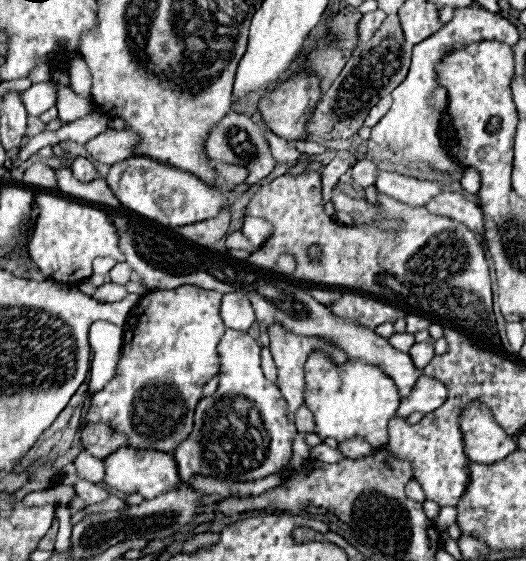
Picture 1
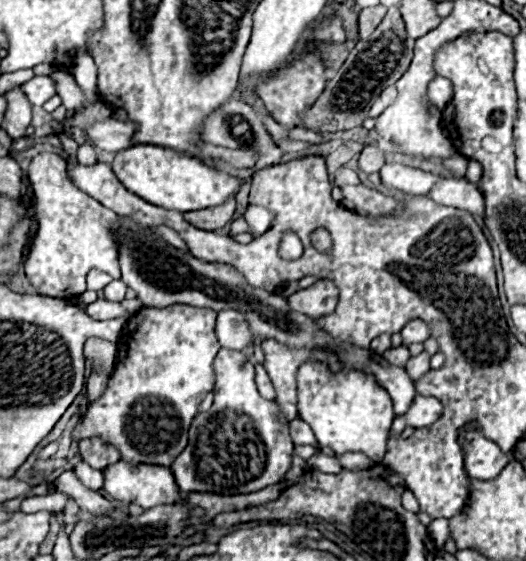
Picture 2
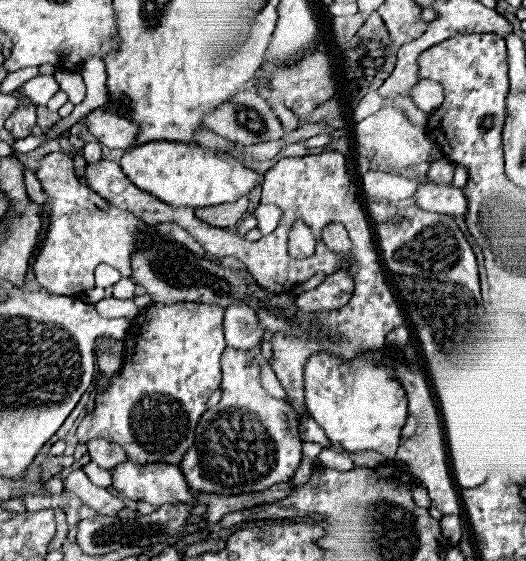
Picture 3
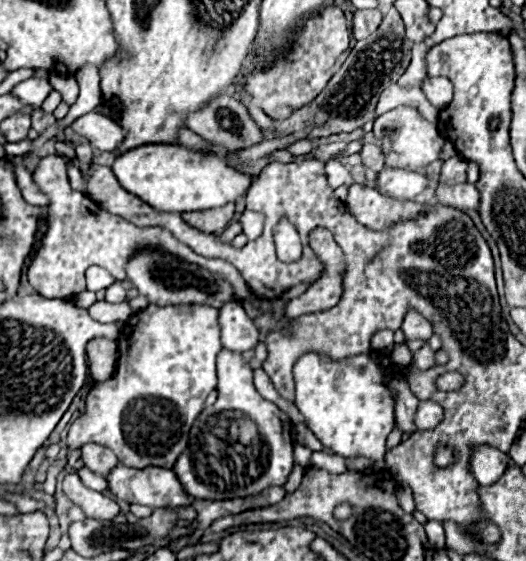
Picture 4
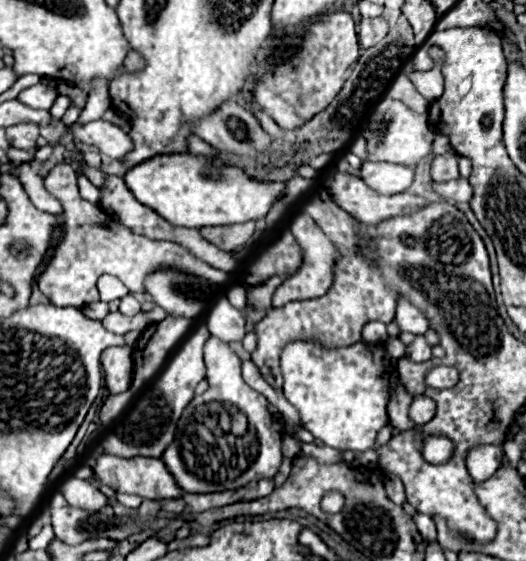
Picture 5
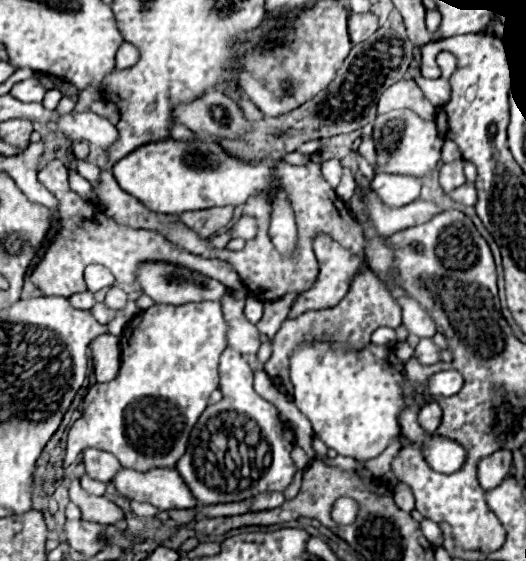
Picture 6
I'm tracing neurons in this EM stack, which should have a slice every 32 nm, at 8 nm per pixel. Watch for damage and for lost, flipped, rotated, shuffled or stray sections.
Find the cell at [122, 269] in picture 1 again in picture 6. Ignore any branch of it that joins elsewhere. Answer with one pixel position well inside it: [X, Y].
[116, 299]

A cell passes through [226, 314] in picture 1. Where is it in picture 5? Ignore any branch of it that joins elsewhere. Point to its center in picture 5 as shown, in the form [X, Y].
[226, 324]

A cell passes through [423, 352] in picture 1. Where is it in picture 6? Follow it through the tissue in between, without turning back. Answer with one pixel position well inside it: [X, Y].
[426, 351]

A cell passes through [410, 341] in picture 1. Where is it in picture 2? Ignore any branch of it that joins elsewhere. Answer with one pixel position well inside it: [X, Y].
[399, 356]

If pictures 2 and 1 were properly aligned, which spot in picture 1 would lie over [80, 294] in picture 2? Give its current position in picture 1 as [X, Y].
[86, 279]

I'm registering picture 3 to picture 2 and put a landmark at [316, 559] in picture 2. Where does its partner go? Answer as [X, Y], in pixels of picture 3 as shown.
[324, 556]

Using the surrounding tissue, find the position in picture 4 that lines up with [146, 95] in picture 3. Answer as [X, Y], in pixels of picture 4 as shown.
[137, 98]

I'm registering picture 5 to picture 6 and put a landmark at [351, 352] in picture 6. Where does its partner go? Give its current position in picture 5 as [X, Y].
[341, 344]

